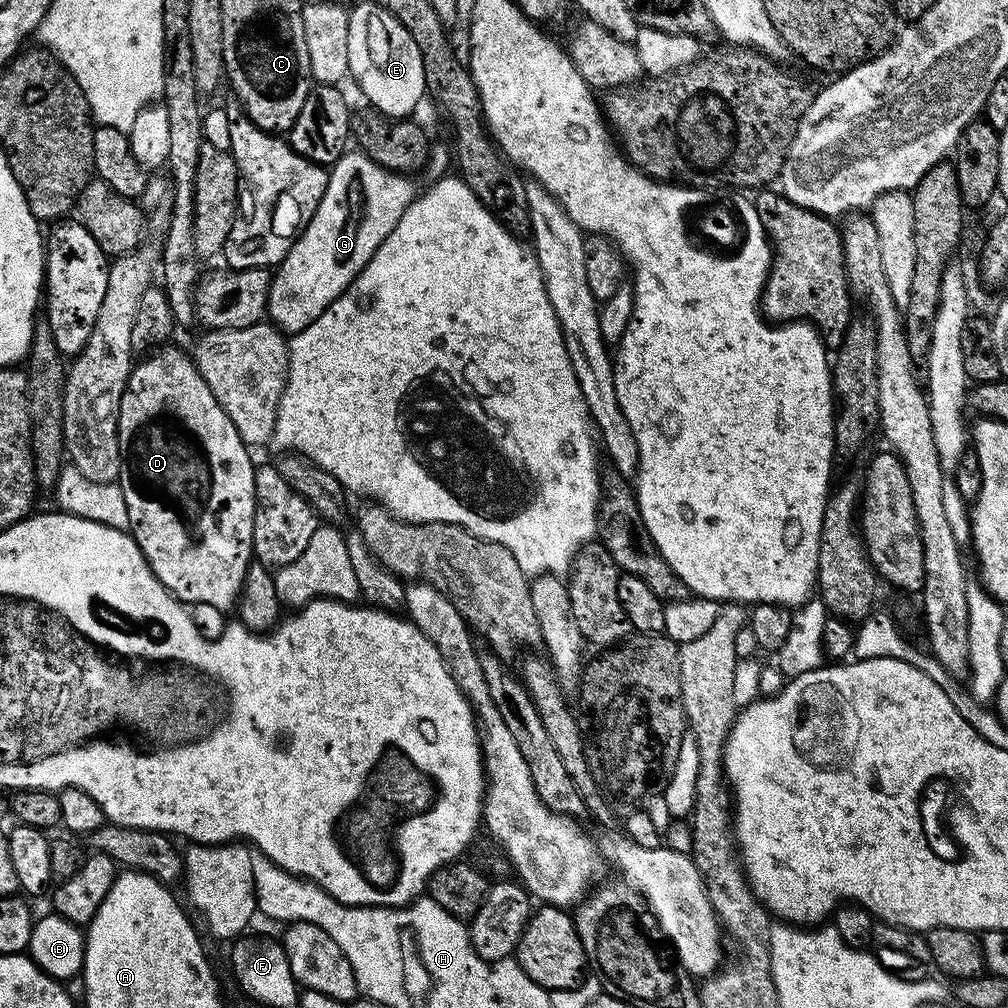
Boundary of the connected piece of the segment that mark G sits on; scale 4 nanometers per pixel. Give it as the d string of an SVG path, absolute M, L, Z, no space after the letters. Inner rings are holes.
M348 150L331 165L328 173L326 194L322 194L322 202L318 202L318 210L314 218L302 230L302 234L290 246L283 262L272 272L272 285L268 295L267 319L285 334L295 334L306 330L330 302L334 302L354 282L354 278L374 258L378 246L386 242L386 234L398 226L398 218L410 206L418 195L418 188L411 184L407 175L389 172L376 165L371 158L360 150Z

